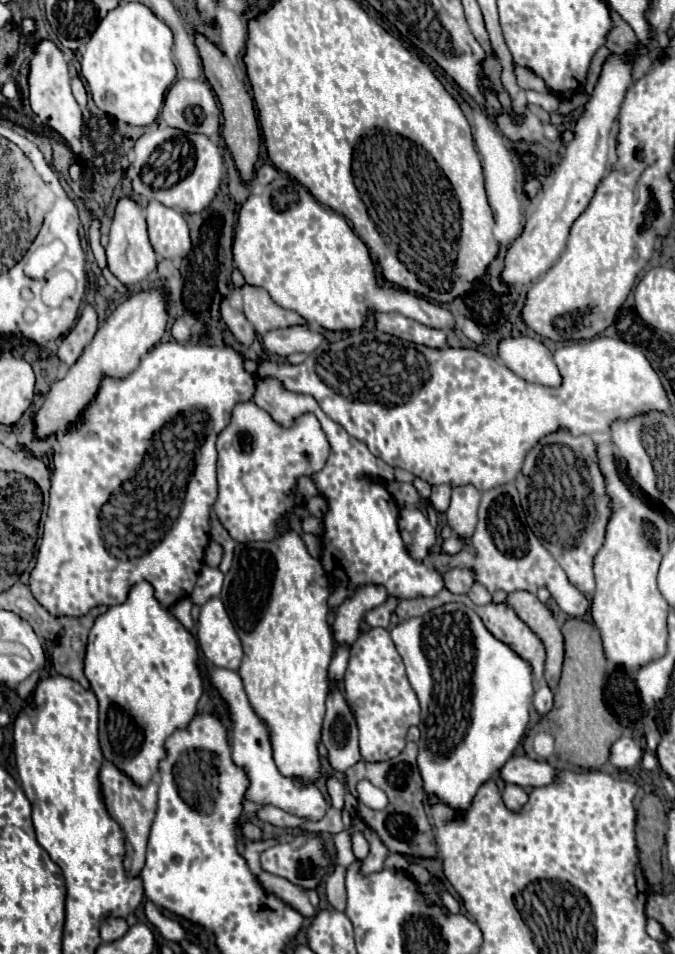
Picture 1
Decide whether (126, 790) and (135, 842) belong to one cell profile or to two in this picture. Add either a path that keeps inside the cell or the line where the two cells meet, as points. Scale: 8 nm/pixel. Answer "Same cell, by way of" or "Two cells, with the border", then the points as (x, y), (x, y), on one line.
Same cell, by way of (129, 816)

